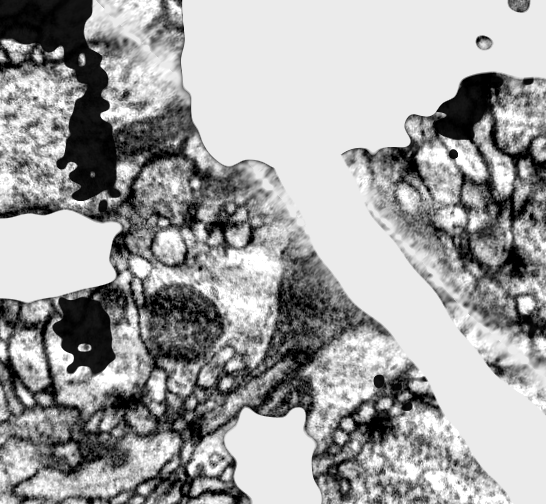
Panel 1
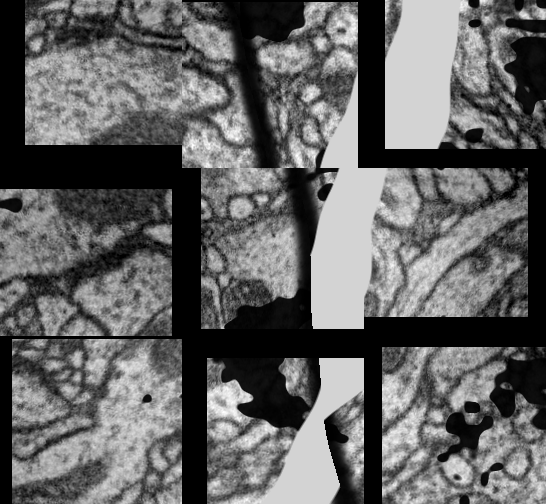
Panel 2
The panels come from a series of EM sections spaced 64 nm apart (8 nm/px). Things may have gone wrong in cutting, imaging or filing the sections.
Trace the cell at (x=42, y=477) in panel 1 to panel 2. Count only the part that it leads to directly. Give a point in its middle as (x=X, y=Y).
(x=225, y=484)

